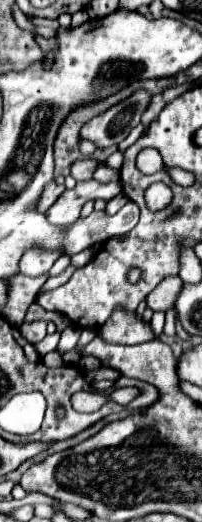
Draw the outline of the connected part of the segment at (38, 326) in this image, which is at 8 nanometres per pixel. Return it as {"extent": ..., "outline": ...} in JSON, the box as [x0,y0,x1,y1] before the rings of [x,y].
{"extent":[19,321,47,345],"outline":[[[31,321],[31,323],[23,323],[23,325],[19,327],[19,331],[23,333],[23,337],[25,337],[29,343],[37,345],[37,343],[47,335],[47,323],[45,323],[45,321]]]}

